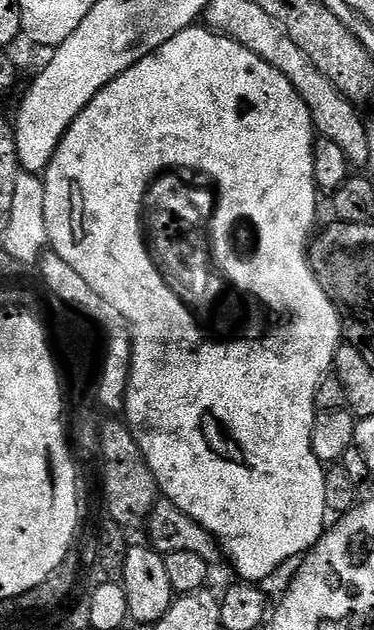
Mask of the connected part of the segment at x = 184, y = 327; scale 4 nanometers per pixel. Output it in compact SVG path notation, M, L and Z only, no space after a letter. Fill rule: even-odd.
M195 24L172 36L168 44L156 48L156 52L144 56L144 60L132 64L132 68L108 83L87 104L84 112L72 120L44 172L44 220L47 222L49 249L72 264L72 268L84 276L84 284L102 297L113 313L129 326L132 352L129 381L125 387L124 421L130 427L140 452L144 452L148 468L152 468L161 497L176 504L176 508L192 516L196 524L212 532L222 546L223 555L234 561L237 577L255 584L265 583L265 578L272 577L278 566L285 562L301 559L328 526L324 500L326 470L312 444L316 417L314 401L320 380L331 373L338 347L343 345L344 319L310 267L308 247L316 230L314 221L318 218L320 199L312 172L315 137L314 121L304 100L300 100L296 88L288 84L275 66L260 60L256 52L248 52L248 48L232 39ZM158 166L170 166L166 174L174 174L174 166L202 166L202 170L210 170L210 174L218 178L218 190L210 190L210 186L194 190L194 222L198 222L198 218L214 218L216 224L164 224ZM242 326L248 330L254 327L255 332L242 332Z

